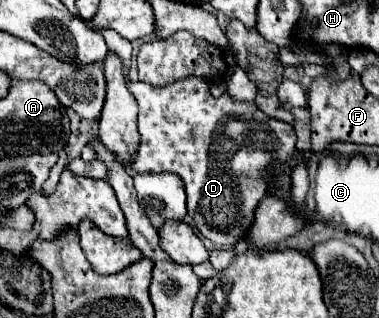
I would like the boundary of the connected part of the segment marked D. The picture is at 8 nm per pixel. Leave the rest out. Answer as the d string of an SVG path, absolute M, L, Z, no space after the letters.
M200 78L178 80L164 88L154 88L144 82L130 82L128 90L138 102L138 134L140 144L134 160L128 164L132 172L160 174L174 172L182 178L188 194L188 214L192 216L198 232L218 246L234 246L254 220L256 204L266 196L268 174L266 170L276 162L286 162L294 154L296 136L290 124L270 118L258 110L254 102L234 102L228 94L214 98L210 88Z

